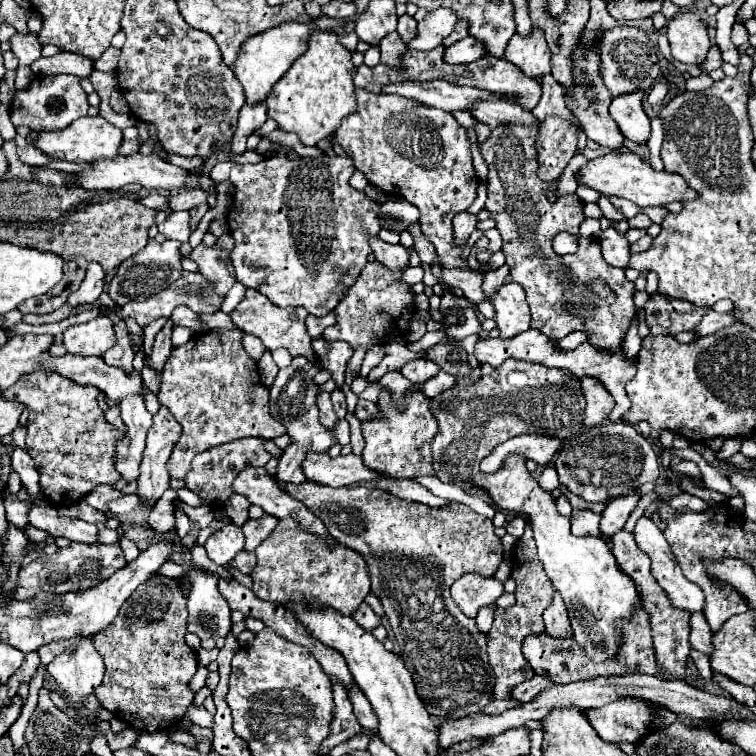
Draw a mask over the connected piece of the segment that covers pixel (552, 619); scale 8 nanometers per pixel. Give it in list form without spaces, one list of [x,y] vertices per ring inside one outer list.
[[[558,594],[552,600],[552,606],[548,606],[548,612],[544,612],[544,626],[546,626],[546,632],[554,638],[566,638],[566,636],[572,638],[574,636],[568,614],[564,610],[564,602]]]

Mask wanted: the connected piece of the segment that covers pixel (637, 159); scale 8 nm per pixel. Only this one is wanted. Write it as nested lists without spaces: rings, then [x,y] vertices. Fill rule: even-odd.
[[[630,152],[630,154],[606,154],[596,160],[590,160],[582,170],[580,178],[586,186],[598,190],[604,196],[620,196],[626,200],[632,200],[638,206],[666,206],[674,200],[678,202],[690,202],[700,198],[700,194],[690,188],[684,178],[676,172],[666,170],[654,170],[642,156]]]

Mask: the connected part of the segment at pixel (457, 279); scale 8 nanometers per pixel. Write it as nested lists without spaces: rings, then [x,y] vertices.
[[[442,270],[442,278],[448,286],[452,288],[460,288],[464,292],[464,296],[468,300],[472,300],[474,304],[480,304],[486,298],[484,290],[482,290],[482,282],[484,282],[484,276],[476,274],[476,272],[470,272],[470,270]]]

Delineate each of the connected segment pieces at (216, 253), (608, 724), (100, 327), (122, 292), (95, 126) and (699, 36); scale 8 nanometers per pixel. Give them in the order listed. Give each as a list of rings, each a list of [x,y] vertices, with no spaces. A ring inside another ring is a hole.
[[[204,242],[198,244],[198,246],[188,254],[188,260],[192,260],[192,262],[198,264],[200,274],[202,274],[210,284],[214,284],[216,294],[226,296],[228,290],[234,286],[236,274],[232,274],[232,272],[228,270],[228,266],[230,266],[230,254],[228,254],[226,250],[222,250],[222,248],[218,248],[216,244],[214,244],[214,246],[206,246]]]
[[[624,696],[602,708],[584,710],[584,714],[602,740],[636,742],[636,738],[652,730],[652,726],[660,726],[660,718],[652,718],[650,708],[644,700]]]
[[[108,316],[72,326],[64,332],[64,346],[76,356],[104,356],[116,344],[114,324]]]
[[[150,240],[146,244],[146,248],[142,248],[138,254],[134,254],[132,258],[124,260],[118,266],[118,272],[114,274],[114,278],[108,282],[106,286],[106,294],[112,298],[114,304],[124,306],[130,300],[140,300],[140,298],[148,298],[164,288],[168,288],[172,282],[176,282],[176,278],[180,278],[182,274],[182,254],[180,254],[180,242],[172,242],[166,240],[164,244],[158,244],[156,240]]]
[[[84,116],[72,122],[66,130],[62,132],[48,132],[48,134],[38,134],[36,146],[44,150],[46,154],[58,158],[58,160],[68,160],[68,162],[96,162],[96,160],[106,160],[106,158],[116,158],[120,144],[122,144],[122,130],[110,124],[102,116]]]
[[[682,10],[676,18],[668,22],[666,36],[670,40],[674,60],[694,66],[700,66],[706,60],[706,54],[710,50],[710,38],[708,28],[698,14]]]

